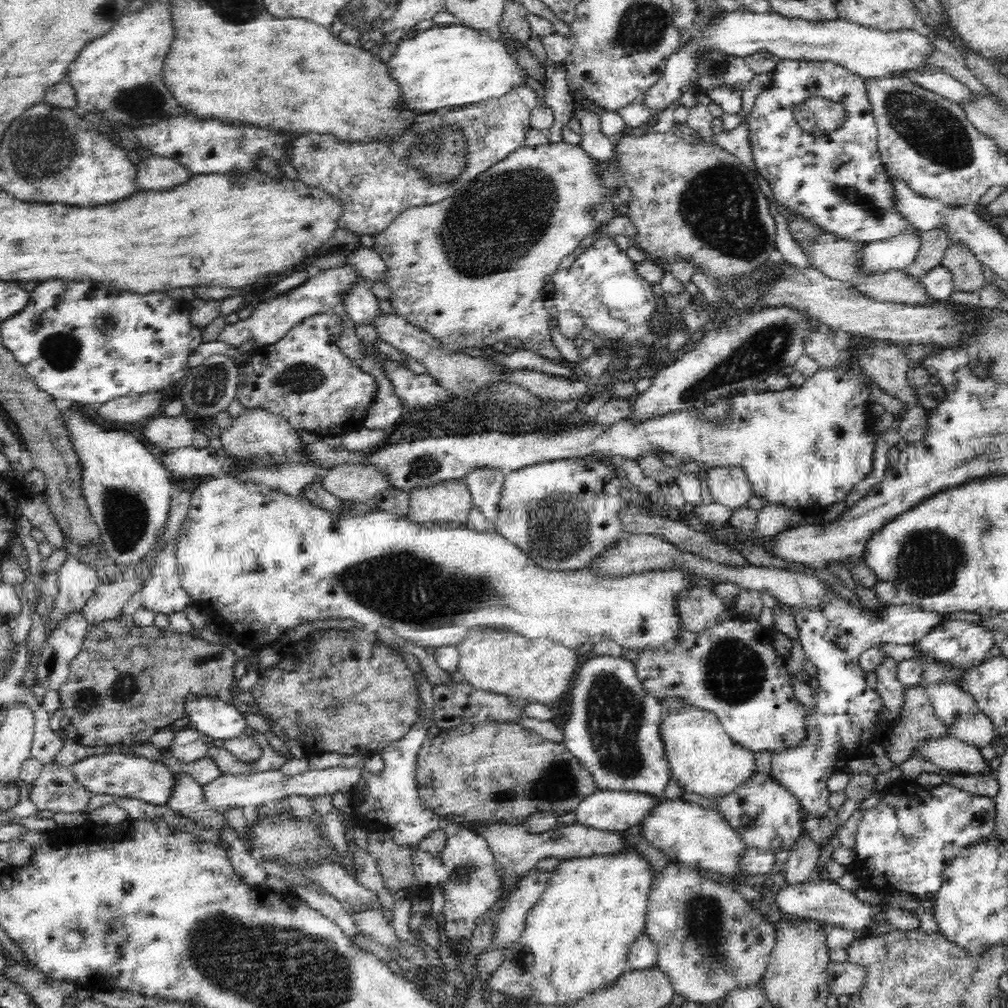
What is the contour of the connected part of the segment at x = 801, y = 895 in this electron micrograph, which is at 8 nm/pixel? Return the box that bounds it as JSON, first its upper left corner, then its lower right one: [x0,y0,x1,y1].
[776,879,880,932]

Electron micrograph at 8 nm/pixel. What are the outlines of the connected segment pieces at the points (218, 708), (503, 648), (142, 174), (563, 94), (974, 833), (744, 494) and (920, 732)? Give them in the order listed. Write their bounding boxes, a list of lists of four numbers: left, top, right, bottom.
[[185,696,247,741],[457,627,579,705],[136,154,192,190],[544,61,574,143],[850,783,996,900],[706,467,755,510],[886,687,947,765]]

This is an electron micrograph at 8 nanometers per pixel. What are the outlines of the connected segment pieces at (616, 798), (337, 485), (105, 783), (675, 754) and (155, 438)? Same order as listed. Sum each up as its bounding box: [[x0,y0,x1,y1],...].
[[575,790,658,834],[320,463,393,504],[70,753,177,807],[659,705,755,796],[142,415,196,450]]

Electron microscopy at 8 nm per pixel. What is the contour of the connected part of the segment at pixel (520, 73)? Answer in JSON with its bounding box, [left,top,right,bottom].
[386,24,525,112]

